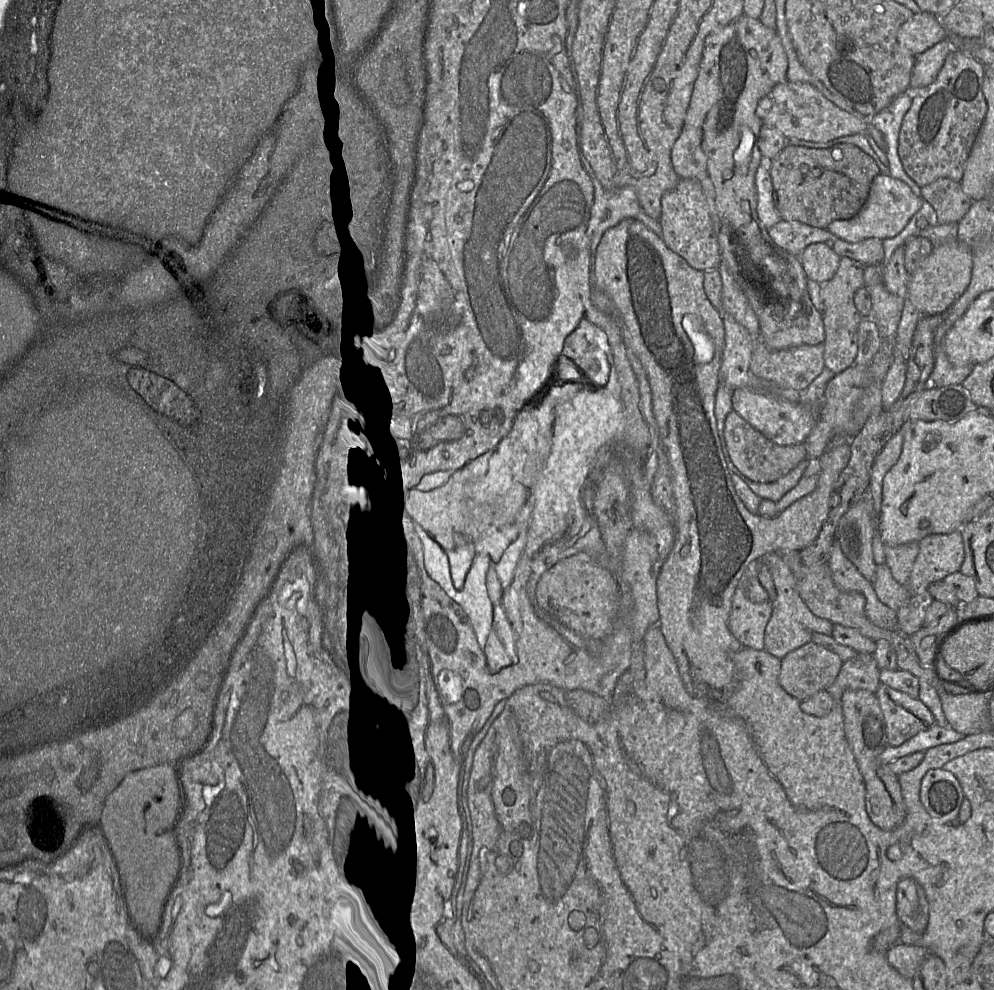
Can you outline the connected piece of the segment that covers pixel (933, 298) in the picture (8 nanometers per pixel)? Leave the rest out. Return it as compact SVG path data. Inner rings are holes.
M950 240L933 247L916 271L909 276L907 298L921 316L933 316L946 312L967 289L973 268L973 251L959 240Z

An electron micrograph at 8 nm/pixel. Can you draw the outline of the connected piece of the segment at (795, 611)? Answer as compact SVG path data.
M777 552L767 554L762 562L765 563L772 575L776 596L772 600L772 614L765 630L765 650L776 658L782 659L791 651L812 642L812 635L820 633L830 635L833 623L815 616L801 598L795 578L784 560Z

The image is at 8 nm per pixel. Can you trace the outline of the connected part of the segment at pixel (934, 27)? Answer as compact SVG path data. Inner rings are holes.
M914 13L897 32L897 41L907 53L917 56L947 38L947 30L938 16Z

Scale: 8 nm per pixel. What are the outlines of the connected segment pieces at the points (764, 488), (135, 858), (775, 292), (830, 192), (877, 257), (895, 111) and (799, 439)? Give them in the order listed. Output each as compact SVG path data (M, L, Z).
M807 455L807 457L796 465L790 472L774 482L755 482L749 479L740 470L739 473L741 474L740 477L748 484L757 496L762 499L769 499L773 502L777 502L788 491L794 488L804 476L809 459L810 457Z
M172 765L134 771L109 794L99 821L118 868L130 920L146 939L157 935L167 899L180 870L180 855L173 835L181 812L183 793Z
M742 15L724 28L709 34L705 38L705 45L702 59L699 65L698 76L694 84L691 100L684 118L682 130L671 149L672 165L679 179L694 178L704 185L707 200L710 207L711 217L714 223L714 230L719 244L720 264L733 276L734 280L747 297L750 306L758 318L760 327L760 341L770 350L783 350L802 345L818 345L825 341L825 329L823 315L814 306L808 288L808 277L803 270L799 257L796 257L777 246L769 236L766 227L759 219L756 202L755 174L757 168L764 160L759 149L759 135L763 121L756 114L756 108L761 98L767 96L773 87L787 80L788 59L781 38L777 30L764 26L760 19L753 19Z
M787 144L782 151L768 161L773 186L773 200L782 219L801 222L817 228L827 228L835 220L856 216L863 208L873 179L880 174L874 160L853 144L836 144L829 148L809 148Z
M835 236L835 242L829 241L828 246L840 257L849 257L863 266L881 265L884 261L882 240L879 238L851 243Z
M909 87L905 93L894 98L885 109L869 118L869 123L883 134L886 142L886 150L884 152L889 160L890 175L905 182L916 196L922 197L921 188L905 172L898 153L902 121L911 104L912 92Z
M737 388L732 392L733 409L750 425L778 445L803 443L816 424L811 411L799 402L791 402L769 391Z

